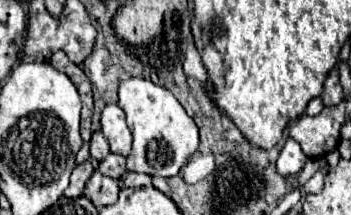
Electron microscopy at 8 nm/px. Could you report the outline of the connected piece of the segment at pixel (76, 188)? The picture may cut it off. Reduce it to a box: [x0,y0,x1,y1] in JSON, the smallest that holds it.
[65,162,93,198]

